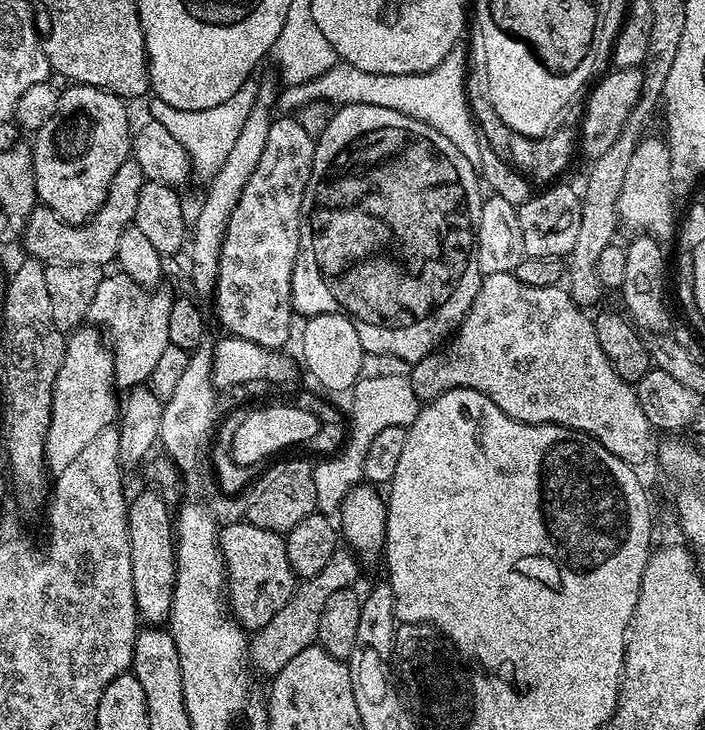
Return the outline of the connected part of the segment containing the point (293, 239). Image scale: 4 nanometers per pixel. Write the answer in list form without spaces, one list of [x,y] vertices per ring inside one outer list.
[[[288,114],[277,115],[270,126],[262,159],[254,174],[250,174],[250,182],[246,182],[246,190],[242,190],[242,196],[238,198],[238,204],[234,206],[234,212],[230,214],[230,222],[226,226],[226,238],[222,242],[222,254],[218,262],[220,277],[216,279],[214,293],[216,316],[225,328],[225,333],[246,338],[263,348],[283,349],[283,344],[292,332],[292,271],[300,241],[302,198],[310,182],[315,149],[316,140],[306,134],[299,119]]]

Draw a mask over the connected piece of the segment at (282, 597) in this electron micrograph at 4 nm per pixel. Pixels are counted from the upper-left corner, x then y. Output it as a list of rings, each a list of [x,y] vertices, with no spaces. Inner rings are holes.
[[[247,522],[223,525],[218,535],[226,565],[226,596],[233,617],[245,630],[266,626],[266,622],[290,602],[298,583],[298,577],[292,573],[290,558],[286,558],[285,537]]]

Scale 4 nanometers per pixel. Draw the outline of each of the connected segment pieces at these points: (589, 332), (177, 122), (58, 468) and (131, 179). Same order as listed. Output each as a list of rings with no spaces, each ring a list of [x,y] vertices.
[[[511,272],[490,274],[483,277],[480,282],[480,289],[470,306],[470,310],[464,316],[464,320],[459,328],[456,329],[451,339],[439,350],[431,352],[426,358],[415,361],[411,365],[410,379],[414,386],[414,394],[421,402],[427,402],[436,396],[441,396],[446,390],[473,388],[482,394],[486,394],[486,398],[490,398],[490,402],[494,402],[494,406],[498,406],[498,410],[502,410],[507,416],[514,418],[518,422],[526,422],[527,424],[557,424],[558,426],[573,428],[579,432],[584,432],[587,436],[593,436],[598,442],[602,442],[602,446],[606,446],[606,450],[610,450],[610,454],[622,458],[622,462],[633,466],[640,466],[640,463],[648,455],[650,457],[653,455],[654,439],[652,440],[652,435],[654,435],[654,429],[648,423],[646,414],[642,414],[642,406],[638,406],[635,387],[626,383],[622,378],[618,378],[614,366],[610,366],[610,358],[606,358],[606,354],[602,354],[602,346],[598,346],[598,334],[596,333],[593,317],[591,315],[588,317],[584,312],[587,311],[581,305],[573,302],[572,295],[568,292],[567,287],[526,286],[526,282],[522,282]]]
[[[249,78],[242,86],[238,86],[235,94],[230,94],[226,102],[219,106],[210,106],[210,110],[174,110],[174,106],[166,106],[166,102],[152,98],[147,101],[148,113],[151,119],[162,122],[174,138],[188,151],[188,157],[192,163],[193,173],[201,176],[204,182],[211,180],[218,170],[222,170],[222,162],[230,154],[234,142],[238,142],[238,134],[242,134],[242,126],[246,118],[250,118],[250,110],[256,105],[256,90],[258,84],[255,79]]]
[[[81,326],[67,337],[61,366],[62,370],[54,382],[50,430],[44,436],[44,463],[52,474],[66,470],[66,466],[82,454],[85,446],[94,442],[105,426],[111,425],[118,416],[112,350],[95,327]]]
[[[129,158],[122,162],[122,166],[118,166],[118,174],[114,174],[110,182],[108,197],[104,199],[103,206],[83,224],[68,224],[49,208],[37,206],[24,223],[22,239],[24,248],[28,251],[25,253],[48,264],[111,265],[118,254],[118,241],[122,238],[122,230],[132,224],[134,210],[138,207],[138,193],[142,191],[144,181],[142,166],[138,166],[136,160]]]

